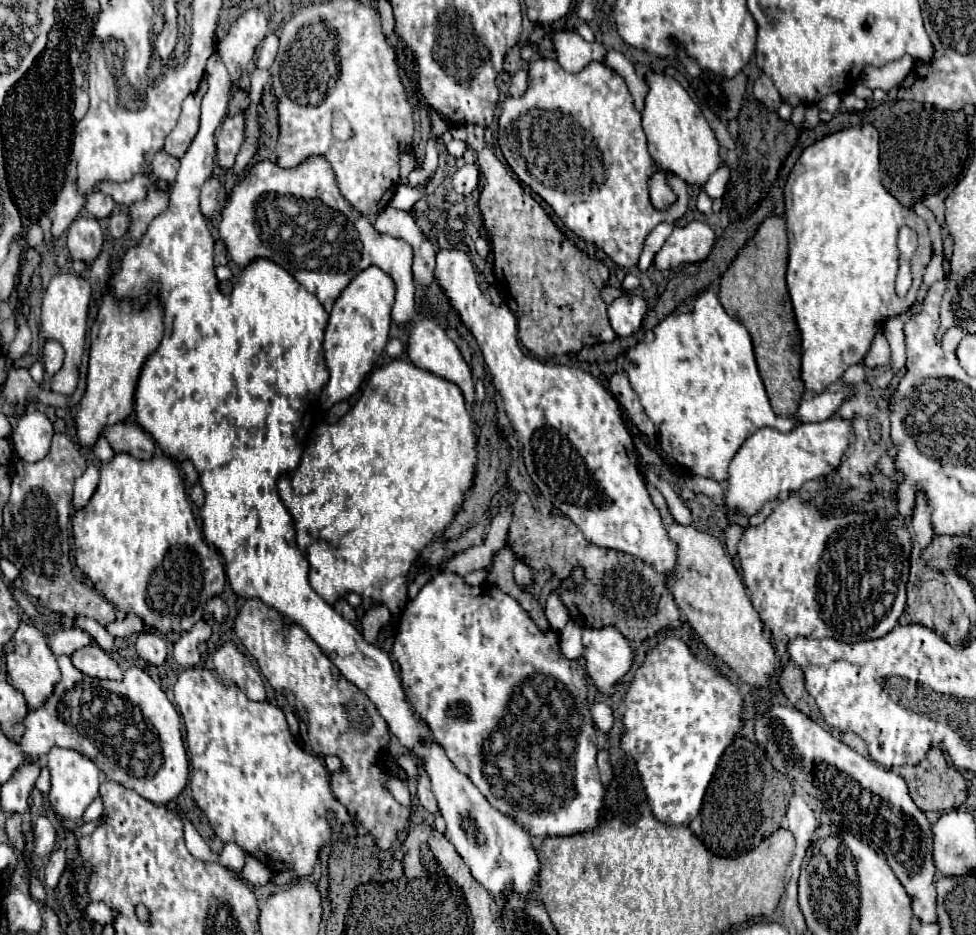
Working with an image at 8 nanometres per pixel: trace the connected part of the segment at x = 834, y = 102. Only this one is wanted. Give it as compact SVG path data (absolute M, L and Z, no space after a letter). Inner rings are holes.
M831 94L824 97L817 103L817 107L820 111L829 111L834 114L840 106L841 99L837 94Z

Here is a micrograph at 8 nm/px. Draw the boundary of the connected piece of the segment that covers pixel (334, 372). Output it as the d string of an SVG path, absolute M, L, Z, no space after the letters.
M367 267L361 271L339 295L333 305L331 319L325 331L323 351L329 369L329 381L321 394L322 408L327 411L335 403L349 399L375 367L377 357L383 353L389 339L391 307L393 307L395 285L387 273L379 267Z

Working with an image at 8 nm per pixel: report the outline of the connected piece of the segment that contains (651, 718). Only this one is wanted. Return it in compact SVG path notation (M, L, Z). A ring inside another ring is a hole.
M673 635L663 637L647 655L643 665L635 671L629 689L619 705L619 719L625 727L621 749L637 763L641 783L647 793L651 813L663 825L689 825L701 809L705 791L717 771L721 755L743 729L743 695L739 687L729 681L719 669L699 661L689 647Z

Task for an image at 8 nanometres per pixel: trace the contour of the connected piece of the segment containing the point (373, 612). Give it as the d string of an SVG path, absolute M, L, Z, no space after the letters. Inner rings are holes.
M377 603L375 607L371 607L369 611L363 613L361 621L359 621L359 627L361 627L361 633L365 637L365 641L373 643L379 635L379 629L391 619L391 613L387 609L387 605L383 603Z

